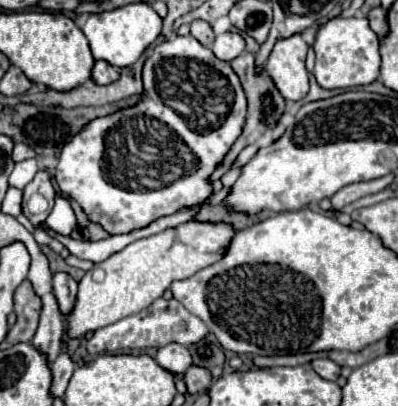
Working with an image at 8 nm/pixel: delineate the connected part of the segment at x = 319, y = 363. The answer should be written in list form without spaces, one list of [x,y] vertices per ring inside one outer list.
[[[315,359],[311,361],[313,369],[317,371],[317,375],[321,375],[327,381],[337,381],[339,377],[339,365],[335,365],[331,359]]]

